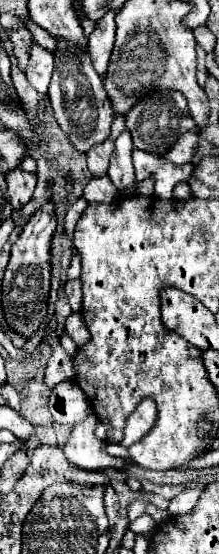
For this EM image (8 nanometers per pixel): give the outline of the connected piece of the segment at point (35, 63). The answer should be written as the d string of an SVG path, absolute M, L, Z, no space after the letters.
M33 42L29 54L29 68L25 70L25 74L37 92L47 94L51 72L53 72L53 56Z

